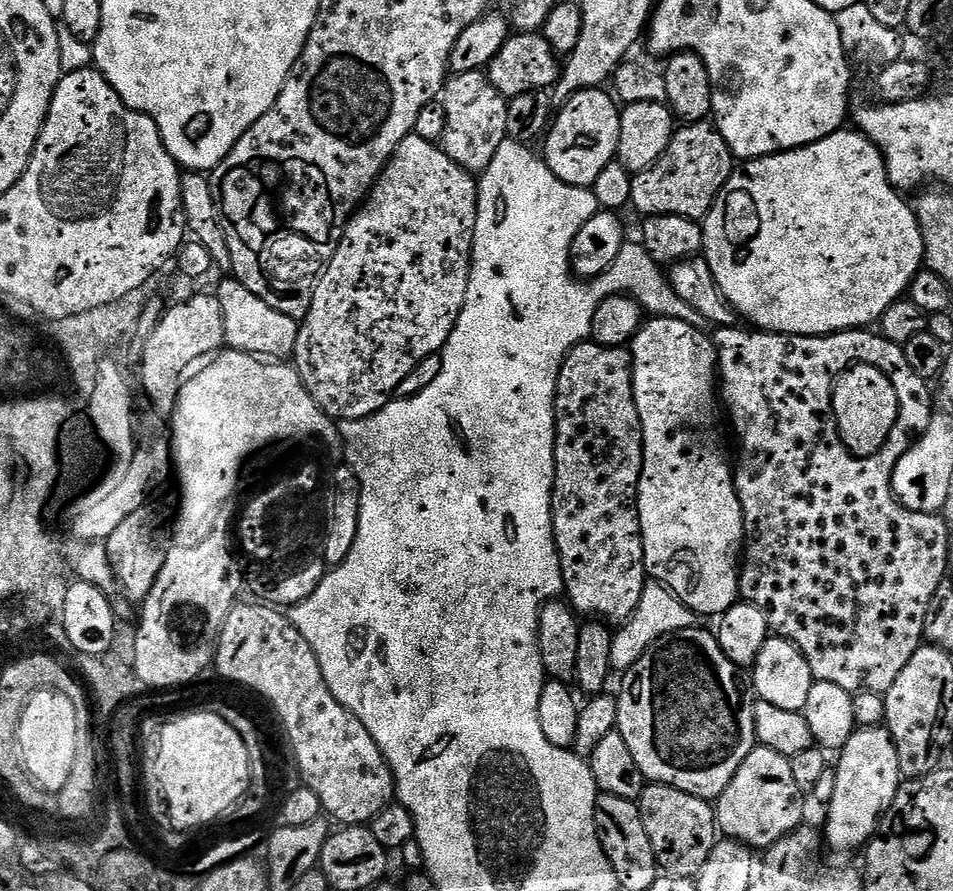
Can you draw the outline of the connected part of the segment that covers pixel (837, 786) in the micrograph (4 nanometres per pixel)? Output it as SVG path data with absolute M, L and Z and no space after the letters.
M857 727L856 731L846 742L846 746L839 749L840 761L834 764L836 781L834 782L834 798L826 806L828 812L828 836L826 832L826 844L829 849L837 853L845 854L851 848L863 849L877 835L880 821L888 807L894 802L902 783L900 775L900 763L898 762L898 750L894 746L894 738L889 734L887 727L875 728Z

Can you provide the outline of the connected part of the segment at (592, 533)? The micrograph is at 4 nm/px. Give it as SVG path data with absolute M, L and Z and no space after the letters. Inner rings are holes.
M589 338L582 344L576 344L566 354L566 358L560 367L558 374L558 382L556 383L556 477L554 478L554 486L552 487L552 533L554 534L554 542L558 550L558 558L562 566L562 578L564 579L564 592L566 599L573 609L581 617L599 618L601 621L607 622L612 626L624 624L632 615L638 606L638 602L642 598L642 590L646 583L646 573L644 571L644 539L642 538L642 530L640 529L640 511L636 505L636 495L640 489L640 475L642 474L642 466L644 465L644 431L642 430L642 422L638 418L638 406L634 402L634 382L632 381L632 353L624 346L606 346L598 344L595 340Z

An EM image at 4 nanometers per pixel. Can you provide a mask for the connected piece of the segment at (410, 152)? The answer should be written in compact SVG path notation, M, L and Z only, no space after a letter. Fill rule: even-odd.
M415 134L402 138L402 142L394 150L371 192L357 207L353 217L344 227L344 236L336 247L334 258L328 267L320 273L315 288L312 289L310 310L304 320L299 321L300 333L294 353L294 367L306 390L318 402L318 406L327 416L337 422L346 420L364 420L382 410L388 404L396 387L423 359L428 355L439 353L444 343L450 338L454 326L460 317L462 306L466 302L468 279L472 269L472 239L476 229L476 193L478 180L473 173L467 172L458 162L454 162L444 153L443 147L426 142L426 138L418 138Z

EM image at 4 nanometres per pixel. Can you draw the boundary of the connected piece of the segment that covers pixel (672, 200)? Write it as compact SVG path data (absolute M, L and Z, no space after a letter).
M708 122L689 124L673 131L672 141L667 150L644 172L637 172L632 177L631 207L641 212L641 217L661 216L662 214L678 214L691 220L703 221L708 215L716 197L724 191L726 182L734 171L734 157L726 138L715 126Z

